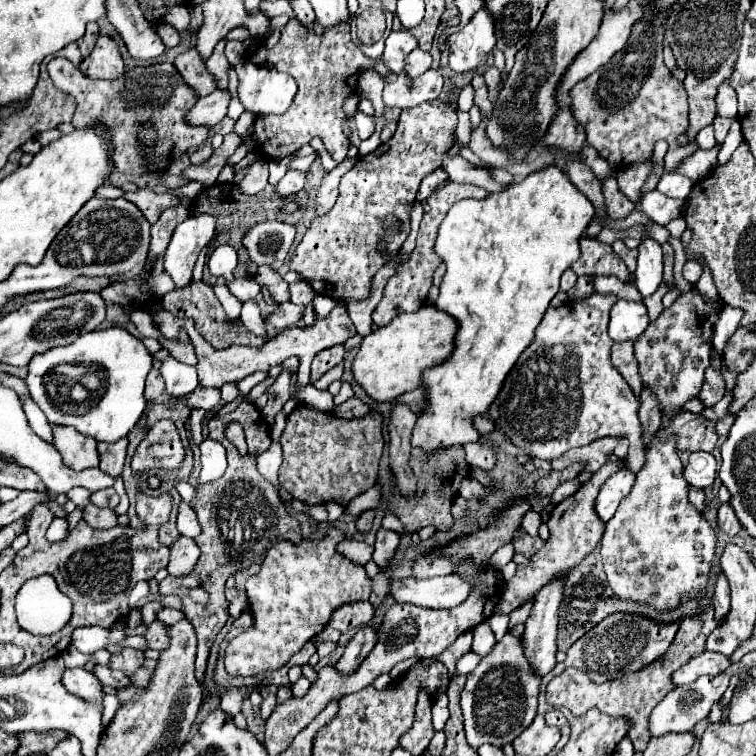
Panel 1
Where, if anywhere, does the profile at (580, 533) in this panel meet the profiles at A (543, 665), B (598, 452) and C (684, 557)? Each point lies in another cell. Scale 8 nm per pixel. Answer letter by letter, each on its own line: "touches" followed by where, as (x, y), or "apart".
A: touches (547, 583)
B: touches (601, 466)
C: touches (602, 533)

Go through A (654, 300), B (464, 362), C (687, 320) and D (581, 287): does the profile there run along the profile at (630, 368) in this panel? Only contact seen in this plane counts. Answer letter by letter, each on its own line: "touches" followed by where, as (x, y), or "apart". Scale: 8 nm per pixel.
A: apart
B: apart
C: touches (637, 364)
D: apart

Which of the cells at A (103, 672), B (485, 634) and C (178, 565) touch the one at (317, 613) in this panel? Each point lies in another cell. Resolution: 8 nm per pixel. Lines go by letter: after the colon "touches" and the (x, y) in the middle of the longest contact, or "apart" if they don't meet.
A: apart
B: apart
C: apart

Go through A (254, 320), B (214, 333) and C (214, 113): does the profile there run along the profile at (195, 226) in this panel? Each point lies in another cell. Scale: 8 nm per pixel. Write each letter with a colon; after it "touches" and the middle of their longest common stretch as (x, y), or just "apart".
A: apart
B: touches (183, 286)
C: apart

